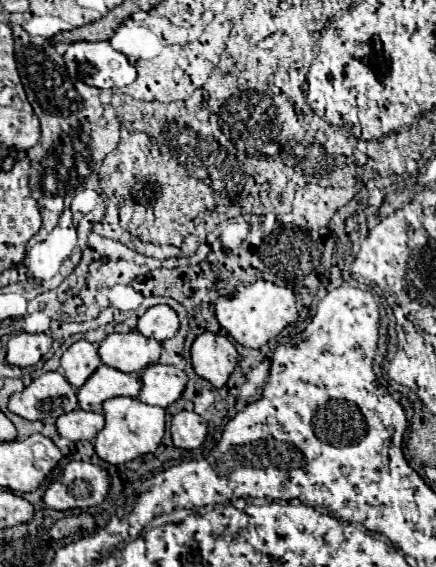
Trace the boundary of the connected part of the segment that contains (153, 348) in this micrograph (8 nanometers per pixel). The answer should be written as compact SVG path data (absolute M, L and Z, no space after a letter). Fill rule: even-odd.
M132 330L126 334L106 336L98 348L98 354L106 366L132 374L156 364L162 354L162 344L142 336L138 330Z

